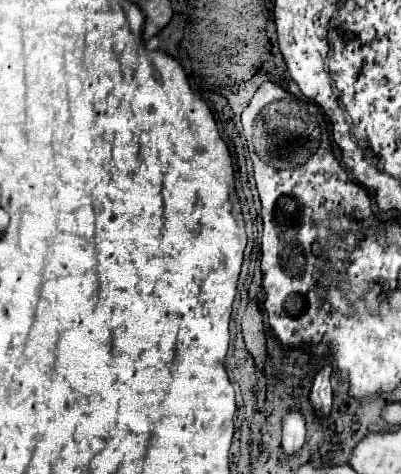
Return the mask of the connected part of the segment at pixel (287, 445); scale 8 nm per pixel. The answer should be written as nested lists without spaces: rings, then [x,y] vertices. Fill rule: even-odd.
[[[292,409],[282,419],[282,447],[286,453],[296,453],[304,445],[304,417],[300,411]]]

